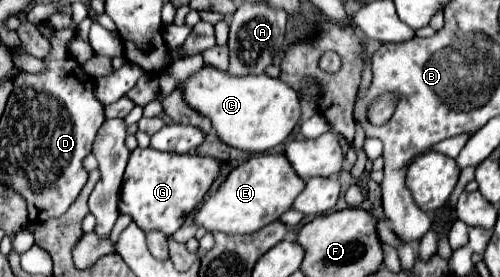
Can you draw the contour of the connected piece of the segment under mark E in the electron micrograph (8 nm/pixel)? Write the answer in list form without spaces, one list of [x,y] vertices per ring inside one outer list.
[[[263,154],[251,156],[237,168],[229,172],[223,184],[201,204],[201,208],[193,214],[193,224],[197,228],[205,228],[207,232],[225,232],[225,234],[251,234],[263,228],[269,222],[279,220],[283,212],[287,212],[295,200],[295,196],[303,190],[305,180],[293,174],[285,156],[281,154]]]

